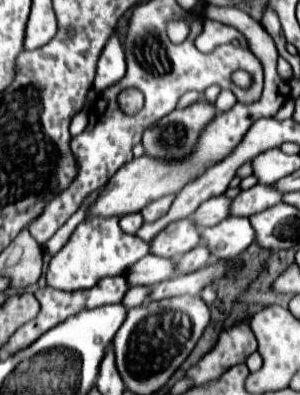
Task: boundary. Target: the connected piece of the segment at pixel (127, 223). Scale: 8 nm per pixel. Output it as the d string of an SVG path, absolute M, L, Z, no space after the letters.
M136 212L136 214L126 214L120 218L120 228L126 232L126 234L136 234L138 228L144 224L142 216Z

